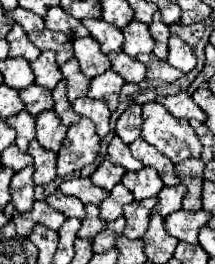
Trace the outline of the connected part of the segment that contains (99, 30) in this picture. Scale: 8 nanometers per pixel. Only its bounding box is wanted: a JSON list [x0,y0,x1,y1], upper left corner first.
[82,20,122,52]

